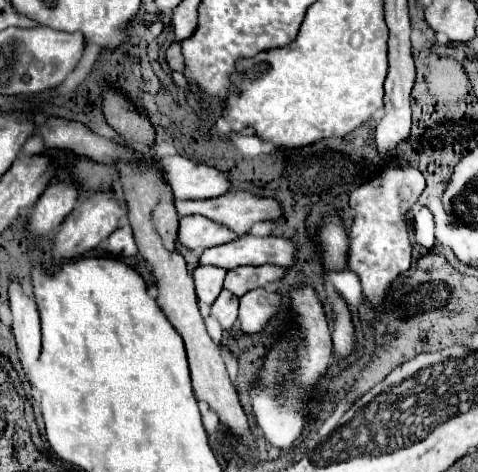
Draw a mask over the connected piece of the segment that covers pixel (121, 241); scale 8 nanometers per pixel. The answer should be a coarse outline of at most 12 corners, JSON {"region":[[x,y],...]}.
{"region":[[130,225],[108,237],[106,253],[132,257],[138,253]]}

